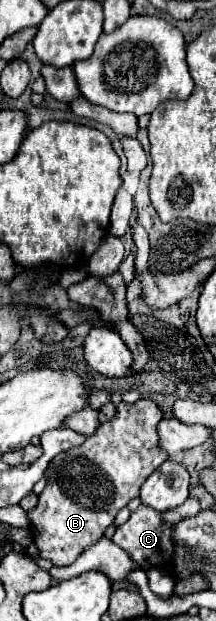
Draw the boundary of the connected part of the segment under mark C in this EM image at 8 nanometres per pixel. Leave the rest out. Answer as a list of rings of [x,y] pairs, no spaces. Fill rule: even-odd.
[[[189,497],[187,503],[183,503],[183,507],[175,507],[167,513],[159,513],[147,505],[139,505],[137,511],[131,513],[129,521],[121,527],[117,527],[115,535],[113,535],[113,543],[123,547],[131,559],[135,559],[135,563],[141,567],[141,569],[149,569],[149,567],[171,567],[173,563],[173,543],[171,543],[171,531],[175,527],[175,523],[179,523],[179,519],[185,519],[185,517],[191,517],[191,515],[197,515],[199,513],[199,503],[197,499]]]

